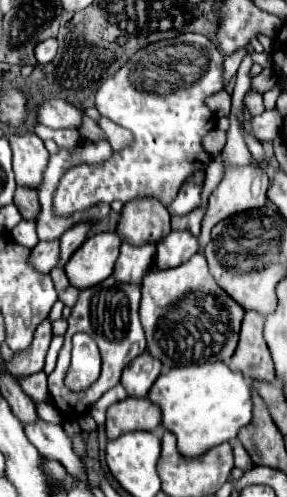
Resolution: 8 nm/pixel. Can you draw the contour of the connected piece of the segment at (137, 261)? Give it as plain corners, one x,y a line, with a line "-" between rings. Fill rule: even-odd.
129,243
121,245
119,259
115,263
113,277
119,283
141,283
143,275
153,267
155,259
155,245
143,245
143,247
133,247

